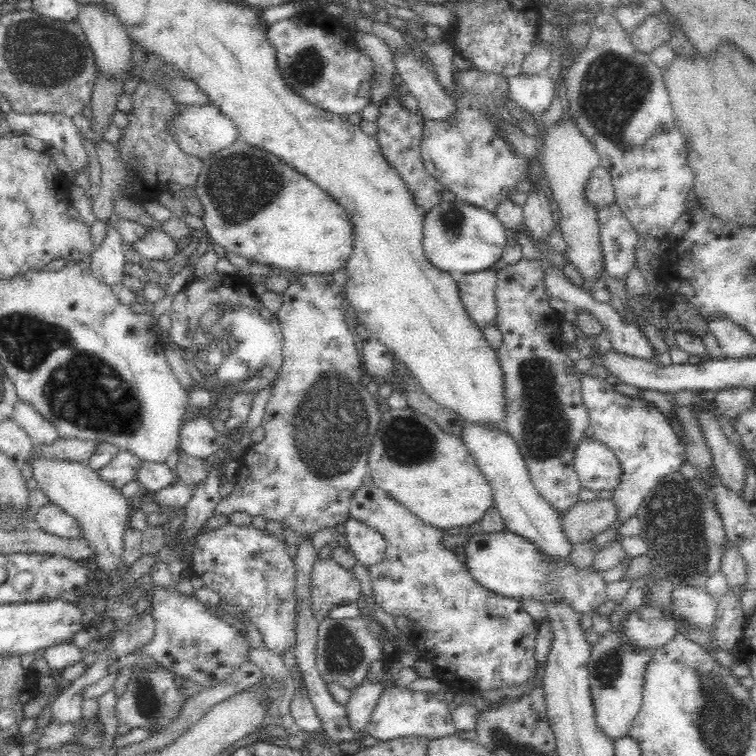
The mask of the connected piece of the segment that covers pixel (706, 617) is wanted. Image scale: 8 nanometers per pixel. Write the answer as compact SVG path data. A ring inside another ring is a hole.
M678 586L671 590L673 607L691 624L702 630L712 630L716 620L717 599L705 588Z

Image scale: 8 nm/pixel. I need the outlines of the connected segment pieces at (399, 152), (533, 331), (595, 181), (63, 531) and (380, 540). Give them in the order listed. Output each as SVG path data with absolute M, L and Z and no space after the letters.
M397 80L397 83L388 90L384 103L379 104L378 116L374 121L376 125L374 139L378 141L378 147L380 147L386 163L390 163L390 167L394 167L394 171L406 183L415 203L425 213L428 213L443 201L444 188L428 174L421 157L421 138L425 119L423 117L415 118L414 112L410 108L399 104L401 98L408 93L410 93L409 88L401 80Z
M523 257L518 264L510 264L501 269L502 270L497 273L497 286L495 289L496 320L494 320L494 323L502 333L502 345L497 349L497 354L503 372L503 379L505 380L505 411L507 416L505 418L505 430L516 443L518 443L519 451L522 453L522 456L524 456L526 468L528 469L530 479L532 479L532 484L536 492L538 492L546 502L550 503L552 508L562 514L569 506L580 501L579 493L582 488L580 479L578 479L573 465L575 447L577 443L584 438L584 430L586 430L586 426L589 425L588 411L586 411L586 407L584 407L584 403L582 403L579 379L580 372L576 368L575 362L566 354L564 346L560 346L558 336L556 336L556 332L554 332L554 326L556 326L556 324L554 324L554 308L550 307L551 297L548 295L546 289L545 272L543 272L541 262L539 262L539 260L528 260Z
M598 165L590 172L590 178L586 180L582 193L584 193L584 199L597 212L604 210L604 208L610 208L610 205L615 202L612 181L608 176L608 171L602 165Z
M48 504L40 507L34 515L37 528L44 532L60 538L82 539L83 534L77 520L58 506Z
M352 517L345 522L345 525L349 550L356 561L368 570L378 564L384 558L387 547L382 534Z

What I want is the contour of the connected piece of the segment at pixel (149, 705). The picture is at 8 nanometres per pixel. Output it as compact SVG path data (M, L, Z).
M160 668L156 672L135 675L129 680L124 696L117 700L116 715L120 725L128 725L131 729L144 728L151 731L151 736L168 730L180 718L183 698L174 685L174 674L168 669Z

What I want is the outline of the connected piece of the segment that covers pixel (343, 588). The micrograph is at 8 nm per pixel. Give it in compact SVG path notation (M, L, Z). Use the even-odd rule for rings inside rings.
M318 556L311 570L311 607L319 621L334 605L356 601L360 592L360 582L349 568L344 568L331 556Z

